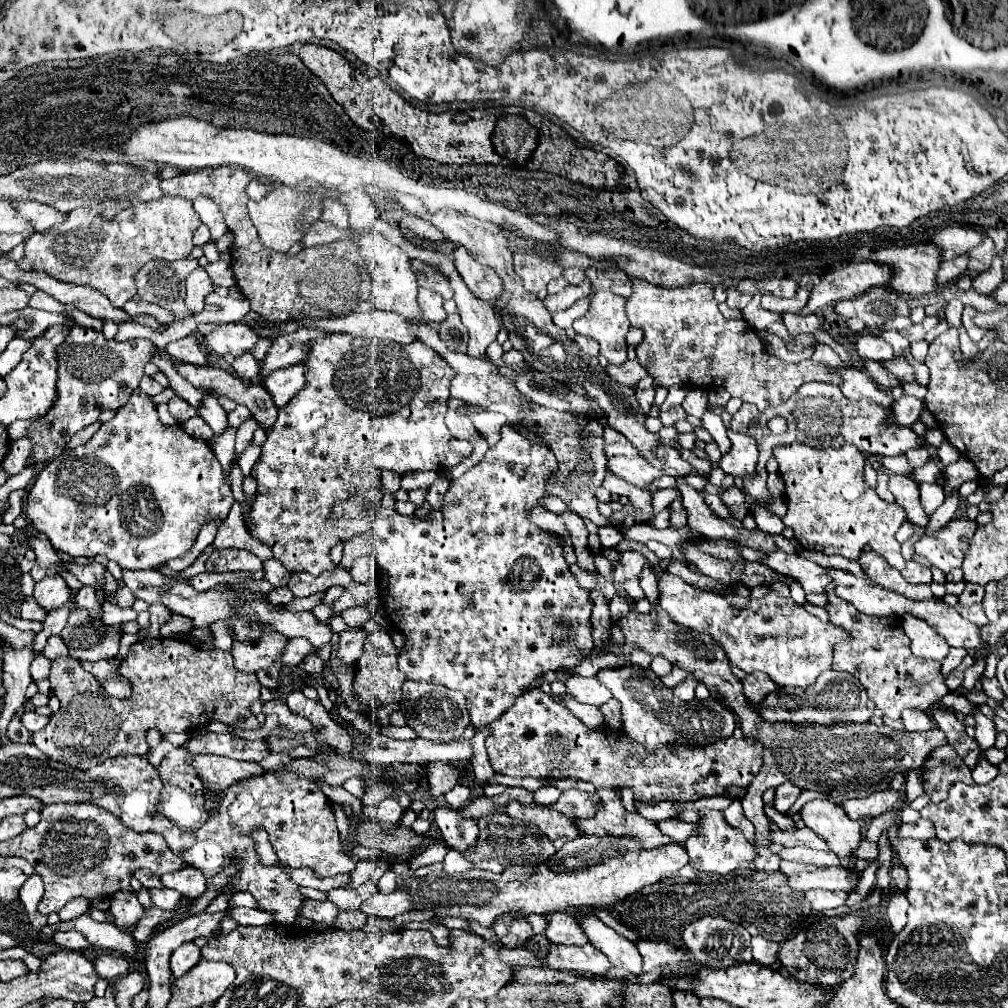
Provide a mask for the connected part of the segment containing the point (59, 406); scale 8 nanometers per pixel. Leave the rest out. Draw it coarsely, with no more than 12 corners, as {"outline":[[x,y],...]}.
{"outline":[[73,326],[57,348],[57,400],[27,428],[47,462],[135,390],[149,340]]}

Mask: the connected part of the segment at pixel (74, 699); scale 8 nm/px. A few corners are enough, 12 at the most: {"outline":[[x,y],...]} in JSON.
{"outline":[[139,640],[109,696],[51,662],[61,710],[33,732],[59,770],[145,756],[213,718],[257,728],[255,674],[231,652]]}

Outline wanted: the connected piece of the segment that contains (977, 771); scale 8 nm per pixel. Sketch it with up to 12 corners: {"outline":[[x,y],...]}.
{"outline":[[983,756],[973,768],[975,784],[987,784],[999,774]]}

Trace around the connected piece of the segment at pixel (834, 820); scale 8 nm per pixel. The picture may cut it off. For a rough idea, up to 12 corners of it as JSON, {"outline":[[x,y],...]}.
{"outline":[[811,800],[801,820],[855,876],[859,822],[829,800]]}

